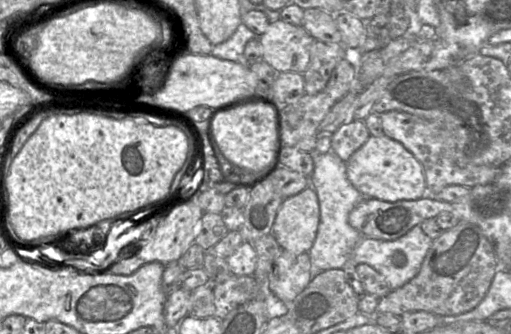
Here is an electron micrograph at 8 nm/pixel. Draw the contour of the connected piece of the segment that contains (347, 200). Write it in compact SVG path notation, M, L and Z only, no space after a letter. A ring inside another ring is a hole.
M332 151L314 154L314 170L310 177L310 185L317 193L320 206L320 222L313 246L308 252L315 273L332 269L350 268L353 250L363 238L362 234L349 223L349 214L364 197L348 180L346 162Z

